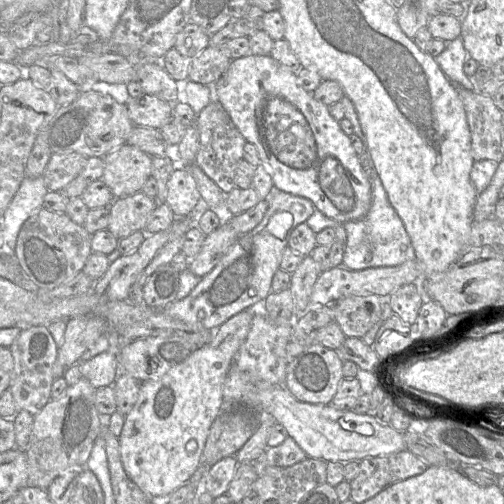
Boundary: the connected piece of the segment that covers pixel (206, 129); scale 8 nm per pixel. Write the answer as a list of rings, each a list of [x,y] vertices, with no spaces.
[[[212,100],[197,116],[195,121],[200,135],[199,150],[195,164],[211,178],[225,193],[230,193],[236,186],[235,170],[240,160],[244,159],[246,140],[235,126],[230,116],[217,100]]]

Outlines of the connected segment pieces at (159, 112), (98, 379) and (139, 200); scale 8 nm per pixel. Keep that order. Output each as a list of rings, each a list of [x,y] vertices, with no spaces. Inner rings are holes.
[[[143,93],[126,103],[128,115],[135,126],[159,129],[169,120],[173,104]]]
[[[102,352],[93,358],[79,362],[81,376],[86,378],[96,389],[112,386],[120,374],[118,354]]]
[[[142,191],[114,199],[109,206],[110,218],[107,230],[118,240],[136,231],[144,231],[156,204],[155,199]]]

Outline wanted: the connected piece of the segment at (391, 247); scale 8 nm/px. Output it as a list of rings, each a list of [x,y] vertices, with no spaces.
[[[372,168],[370,181],[372,199],[367,215],[360,220],[343,224],[347,234],[343,262],[350,270],[364,270],[372,267],[397,266],[416,259],[415,251],[405,226],[391,205],[376,168]]]

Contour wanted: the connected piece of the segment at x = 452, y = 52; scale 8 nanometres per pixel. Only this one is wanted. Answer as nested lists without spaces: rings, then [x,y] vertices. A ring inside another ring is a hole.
[[[461,37],[447,42],[445,49],[435,57],[435,61],[458,88],[464,88],[470,91],[474,90],[474,83],[463,70],[463,65],[468,58],[468,52],[464,48]]]

